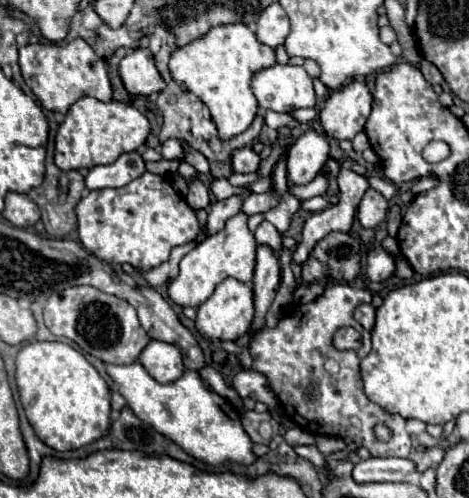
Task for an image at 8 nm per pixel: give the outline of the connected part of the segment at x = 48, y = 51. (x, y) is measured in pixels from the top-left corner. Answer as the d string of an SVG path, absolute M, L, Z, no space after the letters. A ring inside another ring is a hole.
M74 39L70 43L26 45L20 49L20 69L26 85L38 97L40 105L50 111L66 113L72 103L82 97L94 97L104 103L112 99L106 63L84 39Z

